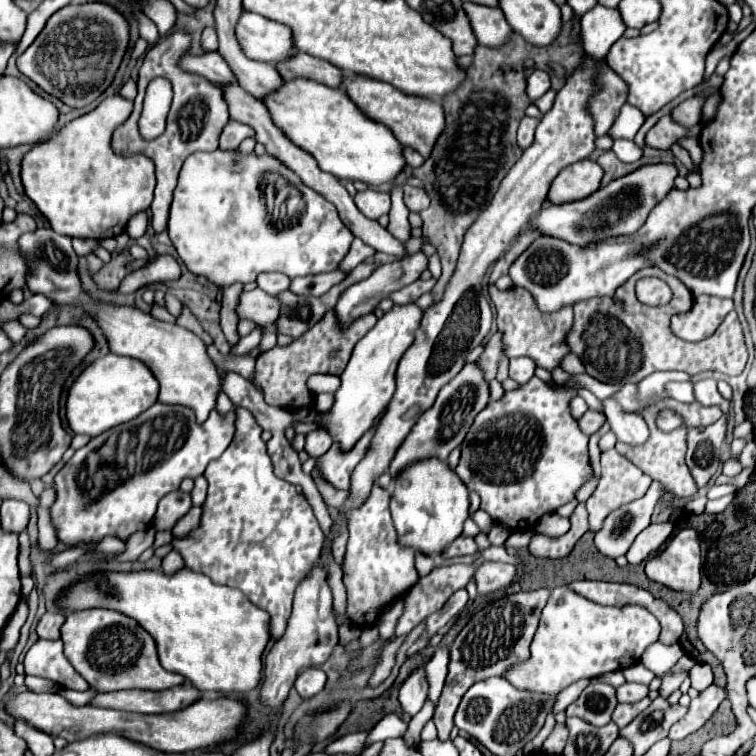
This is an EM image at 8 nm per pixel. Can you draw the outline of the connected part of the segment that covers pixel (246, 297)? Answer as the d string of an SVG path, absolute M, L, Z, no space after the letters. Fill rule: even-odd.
M254 288L252 292L242 292L240 304L238 304L238 316L250 318L260 326L274 324L280 314L280 302L276 296L266 294L260 288Z

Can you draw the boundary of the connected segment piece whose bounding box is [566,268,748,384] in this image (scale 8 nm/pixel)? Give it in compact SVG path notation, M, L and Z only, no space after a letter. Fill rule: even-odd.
M644 268L636 272L626 284L622 284L616 290L616 296L624 300L626 304L624 310L618 310L614 306L614 300L608 296L578 302L574 306L574 328L568 332L566 342L570 350L580 356L580 360L586 366L586 372L592 378L602 380L602 374L614 372L614 366L618 366L618 358L642 358L642 363L641 366L618 366L618 374L606 374L606 380L602 382L614 382L614 384L634 382L636 384L648 374L658 372L658 370L682 370L690 376L700 374L700 372L716 371L727 376L742 374L746 360L748 360L748 350L744 344L742 326L734 310L722 320L722 324L710 338L700 340L700 342L686 342L686 340L676 338L668 328L668 322L674 314L686 312L694 304L690 290L686 290L686 286L678 278L664 274L660 268ZM644 276L658 276L666 280L666 284L672 288L674 296L666 306L652 308L652 306L644 306L638 302L634 294L634 284L636 280Z

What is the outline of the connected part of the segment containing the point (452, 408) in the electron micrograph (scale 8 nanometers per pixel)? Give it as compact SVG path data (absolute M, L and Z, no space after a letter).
M470 362L466 364L458 374L456 378L450 380L450 384L446 384L434 406L430 410L426 410L418 422L414 424L412 432L408 434L406 442L402 442L402 446L398 448L398 454L394 456L394 462L390 466L392 474L400 472L404 466L408 466L410 462L416 462L416 460L422 460L422 458L430 458L430 456L438 456L440 460L446 460L448 454L462 444L466 432L470 430L476 414L480 410L486 408L486 404L490 402L490 386L478 366L478 362Z

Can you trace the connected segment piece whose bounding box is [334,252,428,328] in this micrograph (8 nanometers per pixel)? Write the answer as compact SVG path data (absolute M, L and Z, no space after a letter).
M418 252L418 254L412 254L410 258L402 258L402 260L396 260L394 264L382 264L370 278L358 282L356 286L350 286L350 290L346 290L340 300L338 300L338 306L336 306L336 318L338 318L338 324L342 328L350 326L350 322L354 322L356 318L360 316L366 316L370 312L374 312L374 308L378 306L380 300L388 298L392 292L412 284L414 280L420 278L420 274L424 272L424 268L428 266L428 258L424 256L424 252Z

